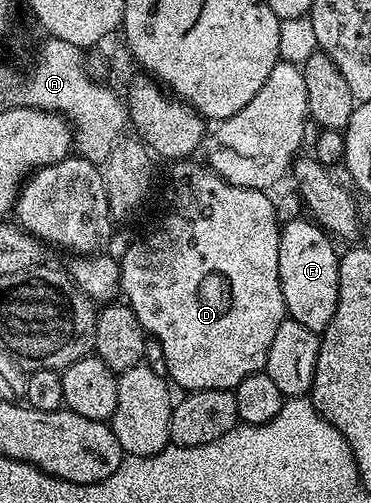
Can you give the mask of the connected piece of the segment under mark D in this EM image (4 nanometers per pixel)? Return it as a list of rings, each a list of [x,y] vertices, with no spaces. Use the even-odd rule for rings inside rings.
[[[181,161],[176,164],[173,176],[169,179],[169,187],[173,190],[173,200],[169,203],[169,212],[161,223],[161,231],[153,231],[146,239],[137,239],[122,255],[119,255],[121,265],[121,295],[124,302],[139,317],[139,325],[150,336],[157,338],[161,346],[161,355],[165,358],[164,370],[174,384],[185,387],[186,392],[219,389],[227,391],[235,389],[239,381],[264,372],[267,353],[271,349],[271,341],[279,330],[279,325],[286,319],[287,312],[283,301],[283,289],[279,281],[279,237],[282,224],[277,222],[273,199],[264,190],[241,188],[229,184],[223,177],[214,173],[207,165],[201,167],[194,161]]]

